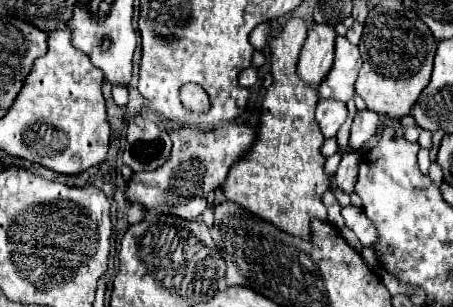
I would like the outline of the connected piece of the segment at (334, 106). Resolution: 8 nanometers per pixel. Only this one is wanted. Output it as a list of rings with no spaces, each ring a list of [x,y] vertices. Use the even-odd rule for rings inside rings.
[[[320,99],[318,107],[316,107],[316,123],[320,125],[322,135],[328,137],[336,137],[340,125],[346,121],[348,117],[348,109],[344,103],[338,101],[326,101]]]

